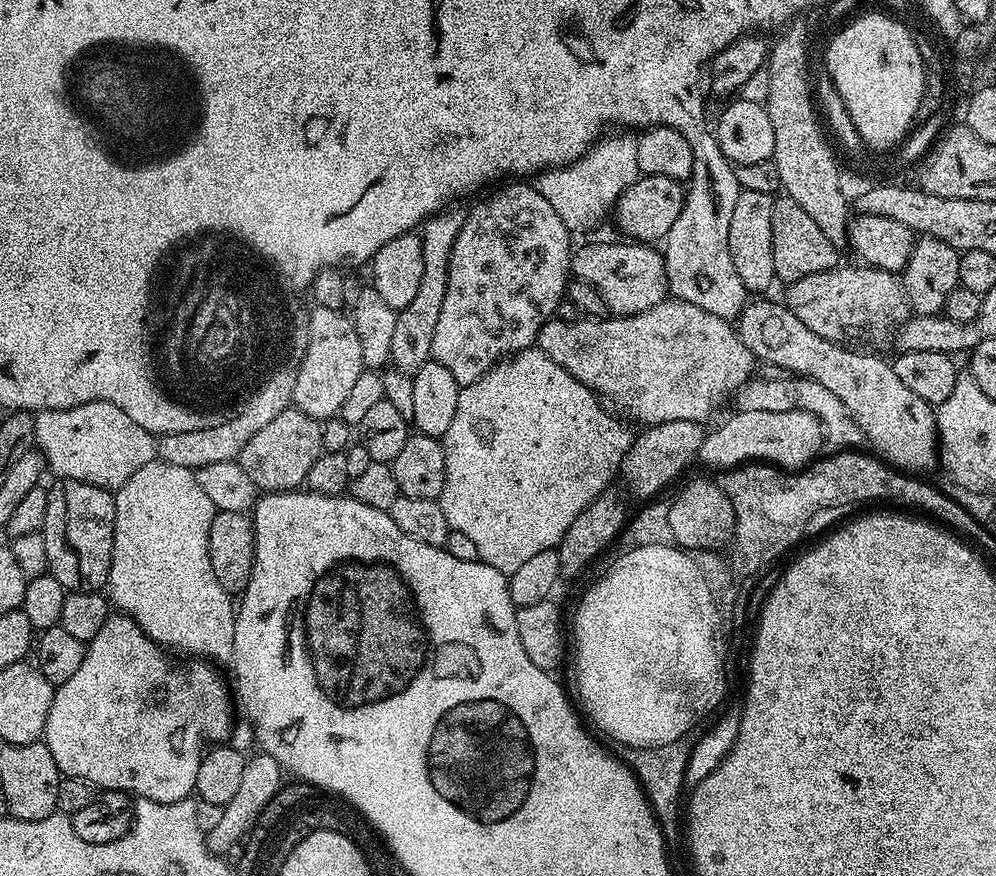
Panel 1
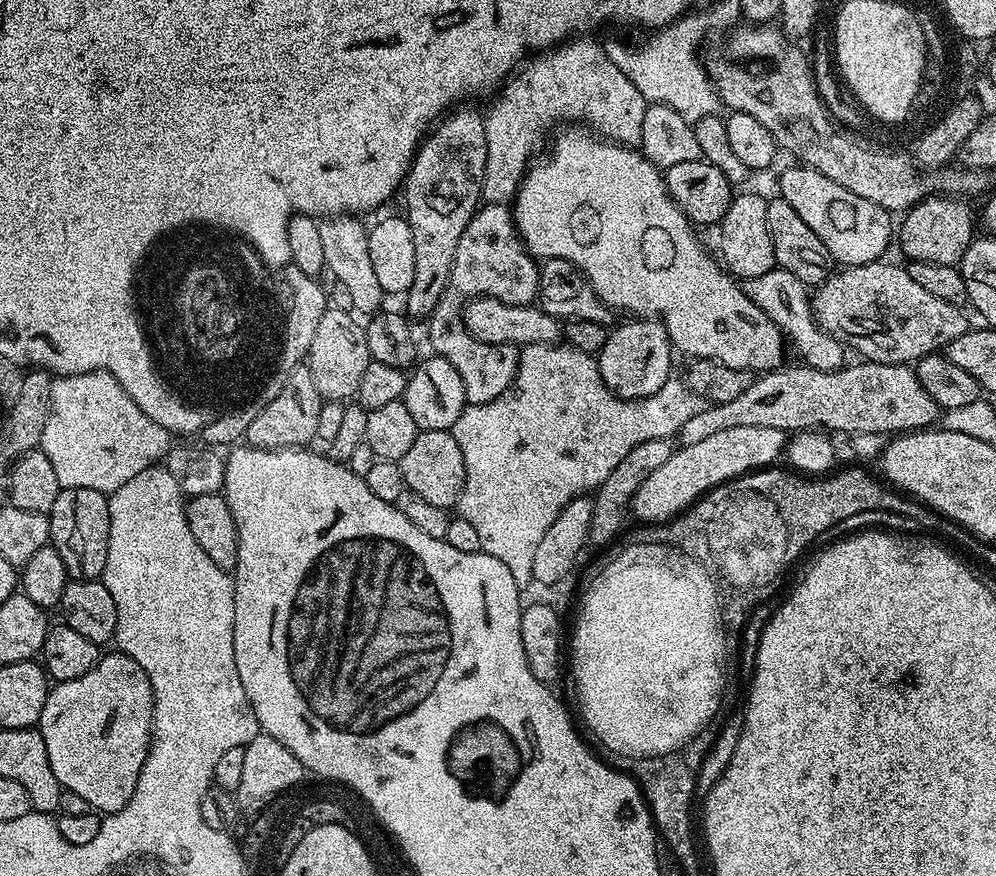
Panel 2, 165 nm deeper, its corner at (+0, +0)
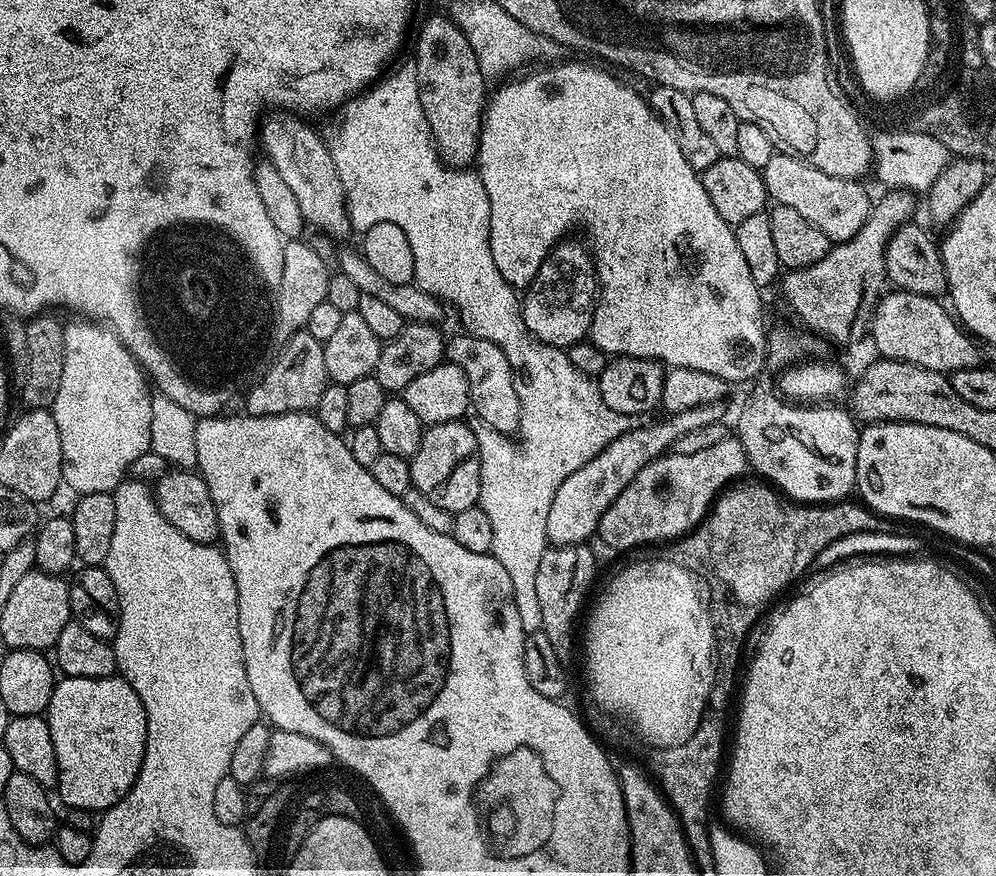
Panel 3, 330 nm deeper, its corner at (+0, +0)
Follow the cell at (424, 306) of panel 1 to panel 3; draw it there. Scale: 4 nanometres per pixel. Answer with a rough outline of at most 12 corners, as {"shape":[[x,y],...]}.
{"shape":[[447,14],[416,40],[416,81],[440,158],[480,155],[486,77]]}

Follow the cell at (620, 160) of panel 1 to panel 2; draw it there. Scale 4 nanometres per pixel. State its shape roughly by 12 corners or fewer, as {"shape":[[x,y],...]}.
{"shape":[[569,38],[533,55],[484,116],[480,198],[508,204],[550,133],[639,145],[649,103]]}

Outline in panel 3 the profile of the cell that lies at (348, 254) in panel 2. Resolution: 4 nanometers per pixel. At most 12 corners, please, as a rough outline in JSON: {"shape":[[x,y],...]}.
{"shape":[[299,115],[262,128],[262,152],[309,225],[353,231],[332,149]]}

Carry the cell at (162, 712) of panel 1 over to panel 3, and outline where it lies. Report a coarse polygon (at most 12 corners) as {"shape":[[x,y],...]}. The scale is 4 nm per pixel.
{"shape":[[123,676],[57,679],[46,719],[68,808],[134,786],[146,710]]}

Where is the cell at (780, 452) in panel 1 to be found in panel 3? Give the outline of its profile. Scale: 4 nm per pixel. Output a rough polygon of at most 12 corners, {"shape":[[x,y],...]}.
{"shape":[[736,438],[638,470],[602,514],[612,548],[687,536],[743,477]]}

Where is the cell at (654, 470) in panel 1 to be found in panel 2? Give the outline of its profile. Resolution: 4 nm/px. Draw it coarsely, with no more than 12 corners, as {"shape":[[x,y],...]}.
{"shape":[[906,364],[781,366],[709,403],[681,445],[734,426],[907,434],[942,410]]}

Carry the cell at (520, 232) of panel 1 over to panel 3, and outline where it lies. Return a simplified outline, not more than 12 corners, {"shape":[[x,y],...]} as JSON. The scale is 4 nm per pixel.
{"shape":[[471,334],[447,341],[466,374],[471,411],[494,430],[520,431],[510,358]]}

